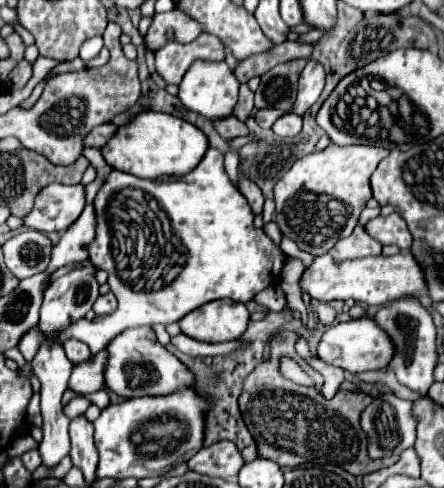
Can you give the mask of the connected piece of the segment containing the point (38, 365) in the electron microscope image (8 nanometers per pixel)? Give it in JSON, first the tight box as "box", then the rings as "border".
{"box":[31,342,73,468],"border":[[[45,342],[45,346],[39,348],[39,352],[35,354],[35,358],[31,360],[31,368],[33,374],[39,378],[41,382],[41,416],[43,416],[43,440],[39,444],[39,454],[43,458],[43,466],[45,468],[55,468],[63,456],[69,454],[69,432],[67,426],[70,419],[63,414],[63,404],[61,404],[61,396],[67,390],[67,382],[71,376],[71,368],[73,364],[67,360],[65,352],[61,346],[53,344],[53,342]]]}

